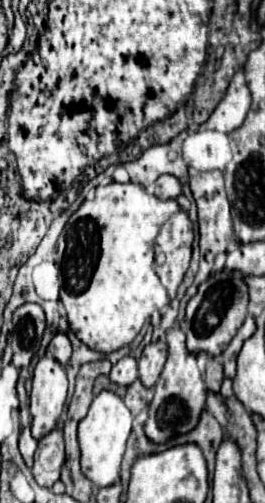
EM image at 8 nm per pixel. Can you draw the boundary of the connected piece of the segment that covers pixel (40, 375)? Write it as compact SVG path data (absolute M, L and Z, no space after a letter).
M43 357L33 371L33 389L29 394L31 435L43 439L51 433L65 409L67 375L53 357Z

